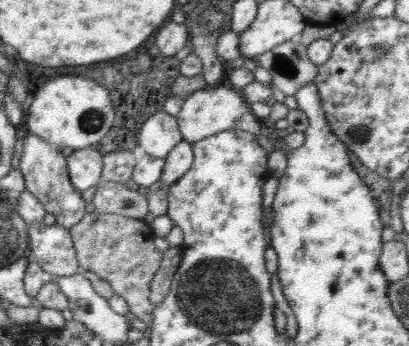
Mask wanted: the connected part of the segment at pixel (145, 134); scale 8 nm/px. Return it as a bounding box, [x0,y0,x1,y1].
[137,111,182,159]

